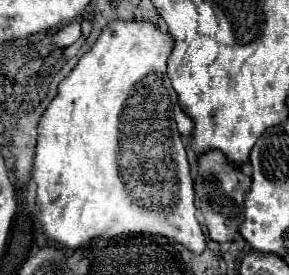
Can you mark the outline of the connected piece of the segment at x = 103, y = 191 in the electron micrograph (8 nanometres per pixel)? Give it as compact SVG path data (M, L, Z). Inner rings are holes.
M113 19L103 27L95 45L61 81L59 95L41 117L33 179L37 183L43 233L63 251L73 253L89 245L95 237L111 241L113 235L135 233L155 233L165 239L173 237L173 241L183 243L196 254L207 248L207 239L195 217L195 193L185 145L173 119L177 95L167 77L167 57L171 49L173 37L161 31L153 21Z

